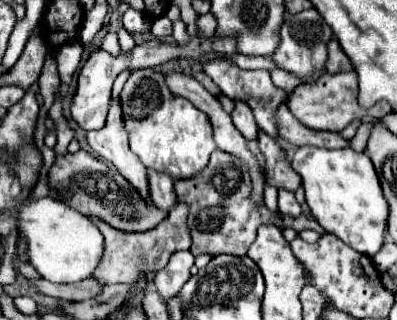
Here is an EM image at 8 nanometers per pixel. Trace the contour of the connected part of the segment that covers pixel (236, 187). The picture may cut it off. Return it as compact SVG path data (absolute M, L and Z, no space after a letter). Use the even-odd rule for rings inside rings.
M213 152L209 164L197 174L195 178L189 180L177 180L175 182L175 192L179 196L179 202L189 204L189 230L193 238L191 254L209 254L209 256L219 256L219 254L233 254L233 256L245 256L249 246L255 240L255 230L259 224L271 222L279 228L293 228L297 232L311 228L320 235L325 234L324 229L313 220L313 216L301 214L297 218L291 216L275 216L271 214L265 206L257 208L249 200L249 172L245 172L245 166L235 158L225 152ZM211 206L221 206L225 210L205 210Z

